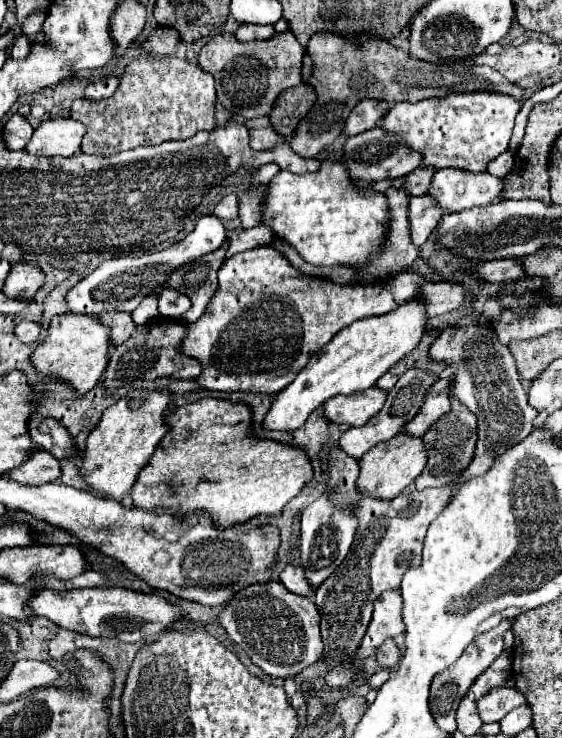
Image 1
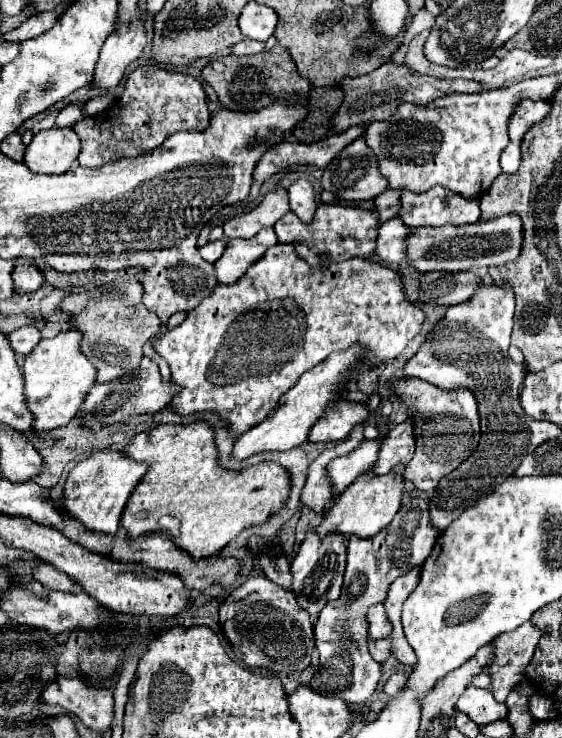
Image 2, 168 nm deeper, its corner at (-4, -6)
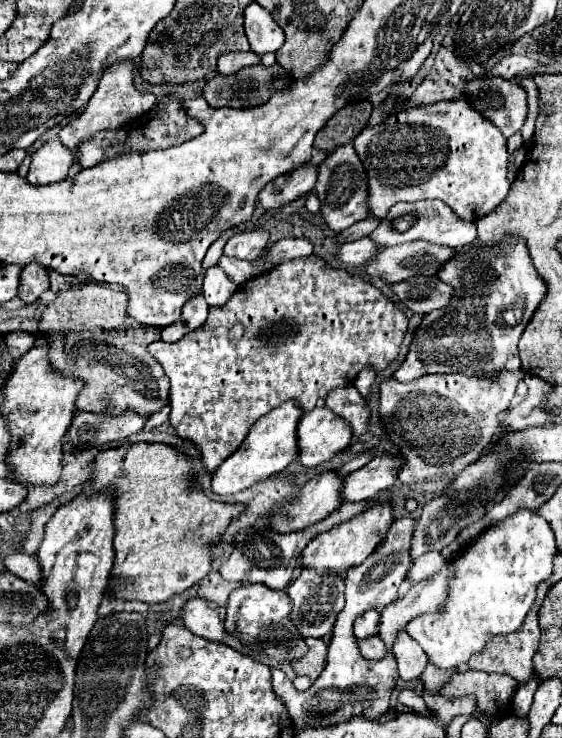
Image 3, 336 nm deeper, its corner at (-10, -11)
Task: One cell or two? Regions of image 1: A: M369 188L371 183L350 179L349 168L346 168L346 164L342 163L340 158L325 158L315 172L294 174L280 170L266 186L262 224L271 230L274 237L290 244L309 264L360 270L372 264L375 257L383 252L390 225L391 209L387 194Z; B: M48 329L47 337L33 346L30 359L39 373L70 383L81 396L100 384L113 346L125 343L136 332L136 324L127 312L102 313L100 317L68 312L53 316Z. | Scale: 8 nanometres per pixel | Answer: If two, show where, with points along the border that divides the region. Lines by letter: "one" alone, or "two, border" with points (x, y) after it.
A: one
B: two, border (99, 317), (100, 321), (109, 330), (109, 342), (112, 346)

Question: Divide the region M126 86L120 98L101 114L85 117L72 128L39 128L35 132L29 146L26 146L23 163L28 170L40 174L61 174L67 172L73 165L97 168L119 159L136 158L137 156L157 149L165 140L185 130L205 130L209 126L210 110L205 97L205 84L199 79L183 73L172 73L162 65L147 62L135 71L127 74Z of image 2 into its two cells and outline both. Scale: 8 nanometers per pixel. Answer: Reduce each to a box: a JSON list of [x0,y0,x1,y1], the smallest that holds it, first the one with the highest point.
[[73,62,210,168],[23,128,81,174]]

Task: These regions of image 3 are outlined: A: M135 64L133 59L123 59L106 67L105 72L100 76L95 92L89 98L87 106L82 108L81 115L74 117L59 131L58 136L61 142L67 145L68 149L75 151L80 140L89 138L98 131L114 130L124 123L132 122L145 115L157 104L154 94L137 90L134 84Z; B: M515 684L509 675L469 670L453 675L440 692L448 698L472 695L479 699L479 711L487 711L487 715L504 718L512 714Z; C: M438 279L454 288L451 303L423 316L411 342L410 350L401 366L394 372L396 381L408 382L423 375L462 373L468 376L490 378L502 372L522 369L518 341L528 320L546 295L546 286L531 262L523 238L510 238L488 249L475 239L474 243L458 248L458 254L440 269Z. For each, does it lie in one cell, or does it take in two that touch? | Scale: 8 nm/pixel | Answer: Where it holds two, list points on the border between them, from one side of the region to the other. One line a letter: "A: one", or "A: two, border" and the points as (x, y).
A: one
B: one
C: one

